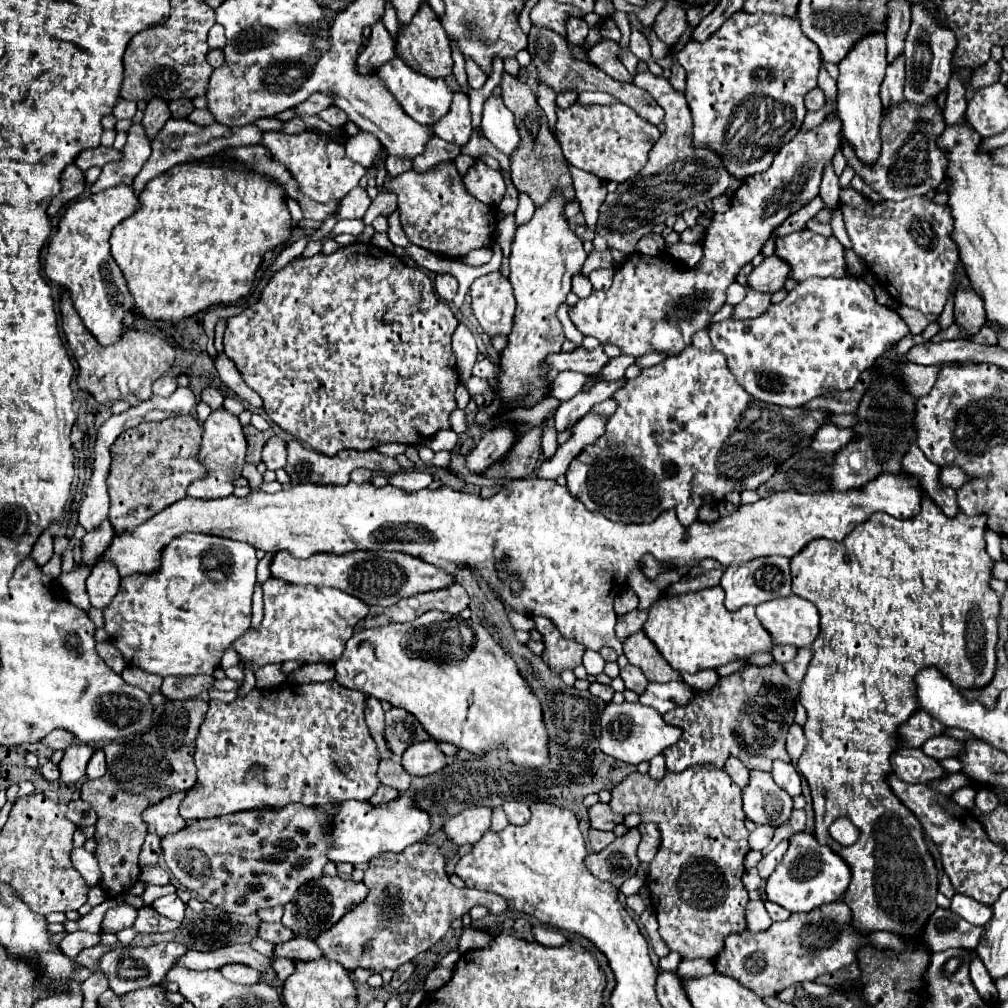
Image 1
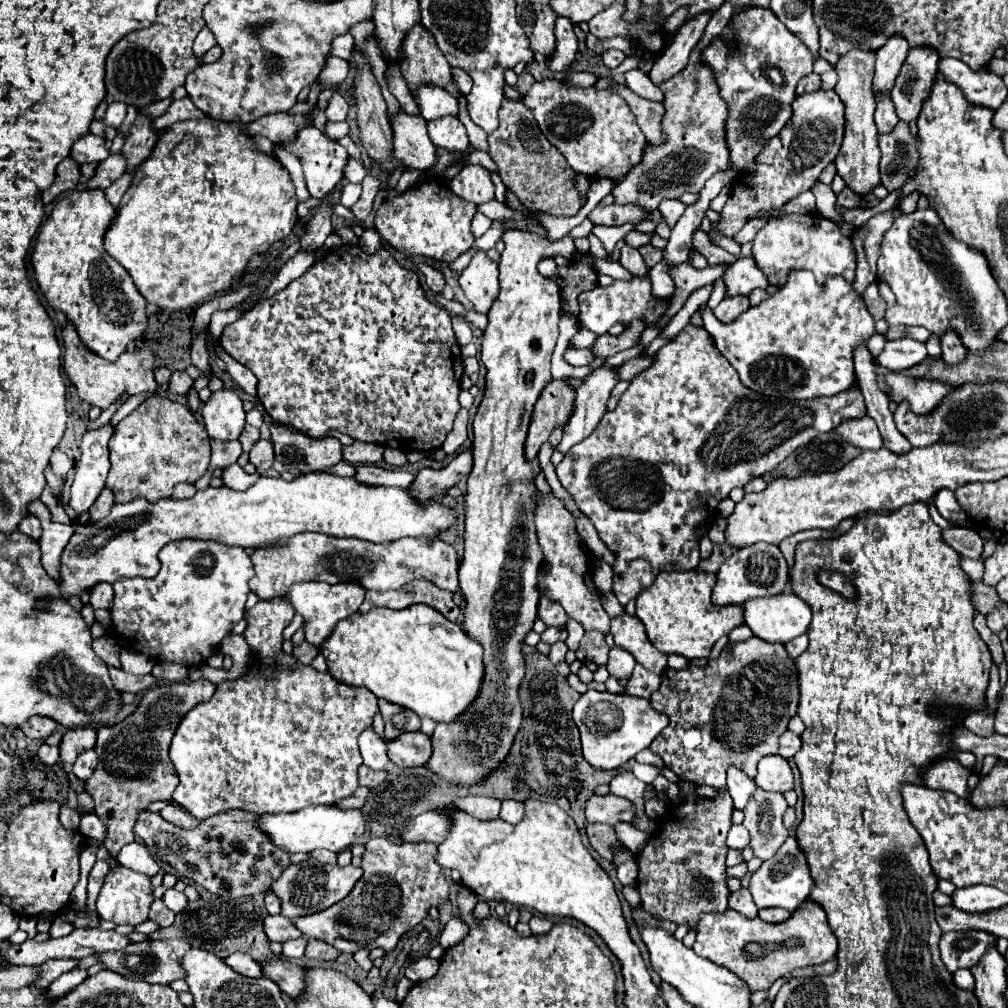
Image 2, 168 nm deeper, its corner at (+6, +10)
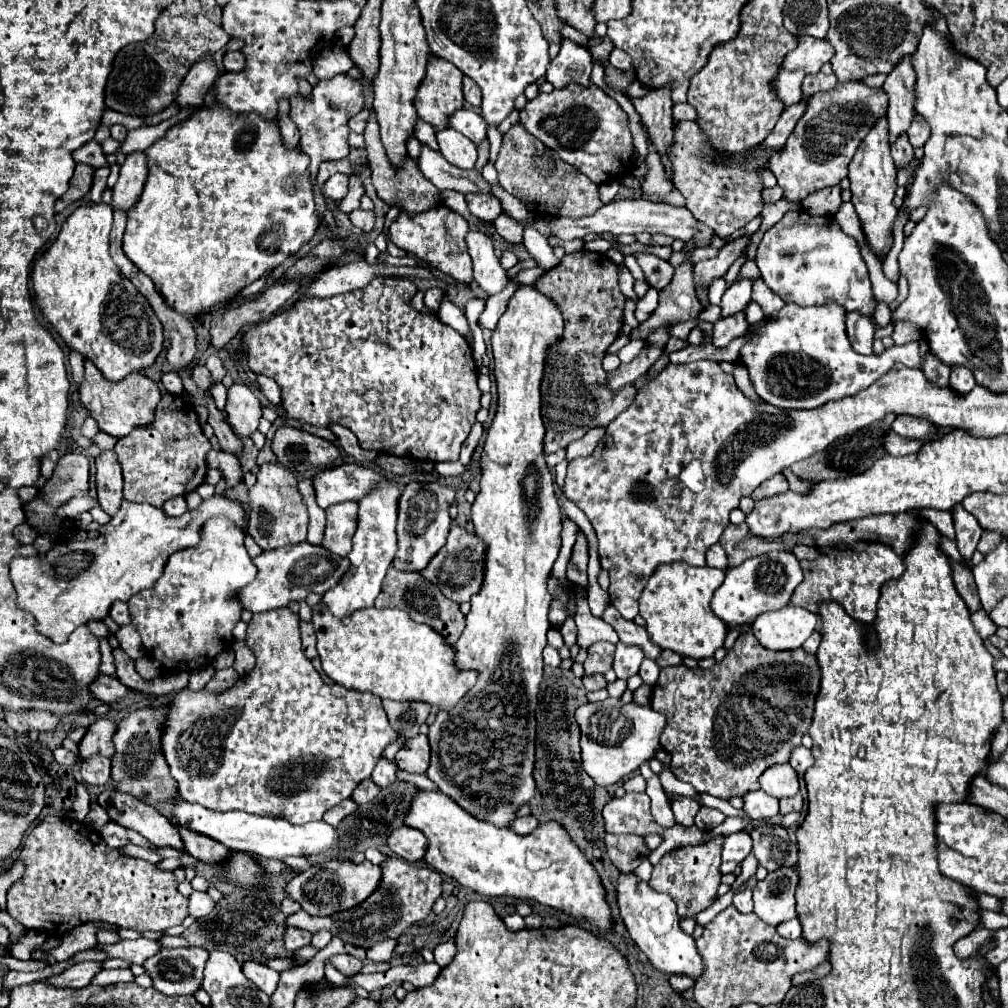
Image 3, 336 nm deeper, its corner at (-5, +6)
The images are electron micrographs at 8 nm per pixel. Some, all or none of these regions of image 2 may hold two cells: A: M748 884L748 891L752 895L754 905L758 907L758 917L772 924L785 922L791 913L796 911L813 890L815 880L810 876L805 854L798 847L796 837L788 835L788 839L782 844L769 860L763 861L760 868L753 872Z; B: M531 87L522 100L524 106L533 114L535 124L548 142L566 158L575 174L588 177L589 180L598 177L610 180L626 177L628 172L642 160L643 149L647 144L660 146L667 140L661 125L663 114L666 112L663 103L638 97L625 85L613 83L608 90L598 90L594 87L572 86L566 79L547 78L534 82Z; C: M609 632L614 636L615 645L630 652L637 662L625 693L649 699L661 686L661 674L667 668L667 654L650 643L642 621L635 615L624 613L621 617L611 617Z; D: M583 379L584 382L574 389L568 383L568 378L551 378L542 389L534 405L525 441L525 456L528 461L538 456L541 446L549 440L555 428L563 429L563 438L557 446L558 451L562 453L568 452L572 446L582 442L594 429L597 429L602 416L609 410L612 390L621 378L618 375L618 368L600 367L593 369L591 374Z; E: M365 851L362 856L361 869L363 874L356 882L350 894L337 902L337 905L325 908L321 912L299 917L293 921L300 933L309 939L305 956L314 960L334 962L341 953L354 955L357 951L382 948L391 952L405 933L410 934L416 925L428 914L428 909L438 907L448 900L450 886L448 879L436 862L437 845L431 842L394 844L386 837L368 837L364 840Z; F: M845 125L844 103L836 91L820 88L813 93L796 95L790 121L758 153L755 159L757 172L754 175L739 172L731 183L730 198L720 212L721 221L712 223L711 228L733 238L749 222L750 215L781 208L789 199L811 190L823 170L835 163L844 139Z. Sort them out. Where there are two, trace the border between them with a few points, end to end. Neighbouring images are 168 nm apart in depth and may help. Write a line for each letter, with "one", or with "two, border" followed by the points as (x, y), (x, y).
A: two, border (759, 911), (763, 907), (782, 907), (791, 912)
B: two, border (610, 90), (617, 93), (624, 100), (647, 143)
C: two, border (637, 664), (649, 670), (660, 675)
D: two, border (575, 389), (574, 406), (569, 420), (563, 428)
E: two, border (309, 939), (321, 939), (341, 952)
F: one

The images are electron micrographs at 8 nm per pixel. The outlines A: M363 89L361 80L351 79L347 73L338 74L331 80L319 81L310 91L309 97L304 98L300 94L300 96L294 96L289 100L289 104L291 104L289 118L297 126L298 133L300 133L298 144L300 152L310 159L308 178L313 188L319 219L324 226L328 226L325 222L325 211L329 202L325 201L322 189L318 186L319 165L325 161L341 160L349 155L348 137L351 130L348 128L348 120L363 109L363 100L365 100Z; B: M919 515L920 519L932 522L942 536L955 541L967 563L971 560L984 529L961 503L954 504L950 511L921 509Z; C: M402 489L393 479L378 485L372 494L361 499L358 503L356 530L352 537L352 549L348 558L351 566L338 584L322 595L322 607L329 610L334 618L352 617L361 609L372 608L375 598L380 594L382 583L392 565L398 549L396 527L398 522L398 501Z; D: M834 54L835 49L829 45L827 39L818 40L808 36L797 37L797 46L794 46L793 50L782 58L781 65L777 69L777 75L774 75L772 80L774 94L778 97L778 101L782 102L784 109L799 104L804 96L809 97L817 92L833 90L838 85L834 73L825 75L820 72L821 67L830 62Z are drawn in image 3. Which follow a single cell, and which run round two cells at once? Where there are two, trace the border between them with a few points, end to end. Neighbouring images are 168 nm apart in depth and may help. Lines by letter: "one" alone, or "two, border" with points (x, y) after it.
A: one
B: two, border (950, 511), (949, 516), (952, 519), (955, 540)
C: one
D: two, border (819, 72), (810, 73), (801, 82), (800, 89), (804, 95)

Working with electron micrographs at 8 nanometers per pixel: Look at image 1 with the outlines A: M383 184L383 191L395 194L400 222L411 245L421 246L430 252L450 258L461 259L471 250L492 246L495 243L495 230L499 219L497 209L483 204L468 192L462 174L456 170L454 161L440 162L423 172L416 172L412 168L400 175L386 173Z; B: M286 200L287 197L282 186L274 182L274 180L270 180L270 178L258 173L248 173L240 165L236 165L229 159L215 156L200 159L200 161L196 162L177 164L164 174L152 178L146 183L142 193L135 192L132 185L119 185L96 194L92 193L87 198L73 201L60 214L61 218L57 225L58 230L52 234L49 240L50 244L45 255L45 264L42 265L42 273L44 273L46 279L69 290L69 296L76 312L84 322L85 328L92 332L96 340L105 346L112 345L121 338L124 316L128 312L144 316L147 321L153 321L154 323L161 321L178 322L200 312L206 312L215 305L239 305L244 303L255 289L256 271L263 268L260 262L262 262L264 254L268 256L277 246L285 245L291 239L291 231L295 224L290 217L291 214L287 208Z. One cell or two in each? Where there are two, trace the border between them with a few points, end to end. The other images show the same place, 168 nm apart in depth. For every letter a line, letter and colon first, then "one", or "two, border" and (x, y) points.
A: one
B: two, border (139, 193), (137, 210), (120, 221), (108, 238), (111, 258), (123, 273), (136, 312)

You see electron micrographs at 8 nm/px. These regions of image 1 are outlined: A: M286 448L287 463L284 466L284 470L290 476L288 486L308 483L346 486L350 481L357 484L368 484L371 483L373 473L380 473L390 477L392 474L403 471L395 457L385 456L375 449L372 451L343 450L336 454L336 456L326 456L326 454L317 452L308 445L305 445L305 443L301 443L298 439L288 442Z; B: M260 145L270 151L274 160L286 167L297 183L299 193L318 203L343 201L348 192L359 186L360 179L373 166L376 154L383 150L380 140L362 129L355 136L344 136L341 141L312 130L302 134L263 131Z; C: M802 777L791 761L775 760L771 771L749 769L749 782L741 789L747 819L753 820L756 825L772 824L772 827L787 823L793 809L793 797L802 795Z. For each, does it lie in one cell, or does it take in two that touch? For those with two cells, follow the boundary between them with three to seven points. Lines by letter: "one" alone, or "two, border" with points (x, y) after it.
A: two, border (373, 472), (370, 469), (358, 467), (349, 474), (350, 480)
B: two, border (343, 139), (344, 151), (347, 156), (367, 168)
C: two, border (771, 771), (773, 781), (792, 797)

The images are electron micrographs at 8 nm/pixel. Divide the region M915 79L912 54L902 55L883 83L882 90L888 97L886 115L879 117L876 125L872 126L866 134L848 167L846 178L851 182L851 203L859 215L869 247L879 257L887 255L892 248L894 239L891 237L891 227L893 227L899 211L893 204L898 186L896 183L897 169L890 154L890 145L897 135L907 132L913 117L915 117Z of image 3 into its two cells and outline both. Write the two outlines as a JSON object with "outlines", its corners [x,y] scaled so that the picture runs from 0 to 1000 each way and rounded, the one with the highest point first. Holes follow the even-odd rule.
{"outlines":[[[[899,54],[891,59],[876,82],[875,89],[881,96],[879,117],[883,141],[887,140],[890,134],[899,132],[908,116],[908,78],[905,54]]],[[[876,114],[871,117],[869,124],[865,125],[848,150],[839,176],[844,181],[844,201],[852,213],[862,245],[872,255],[880,253],[885,246],[887,237],[884,235],[884,225],[892,209],[886,202],[891,185],[890,168],[883,153],[883,144],[880,117]]]]}

